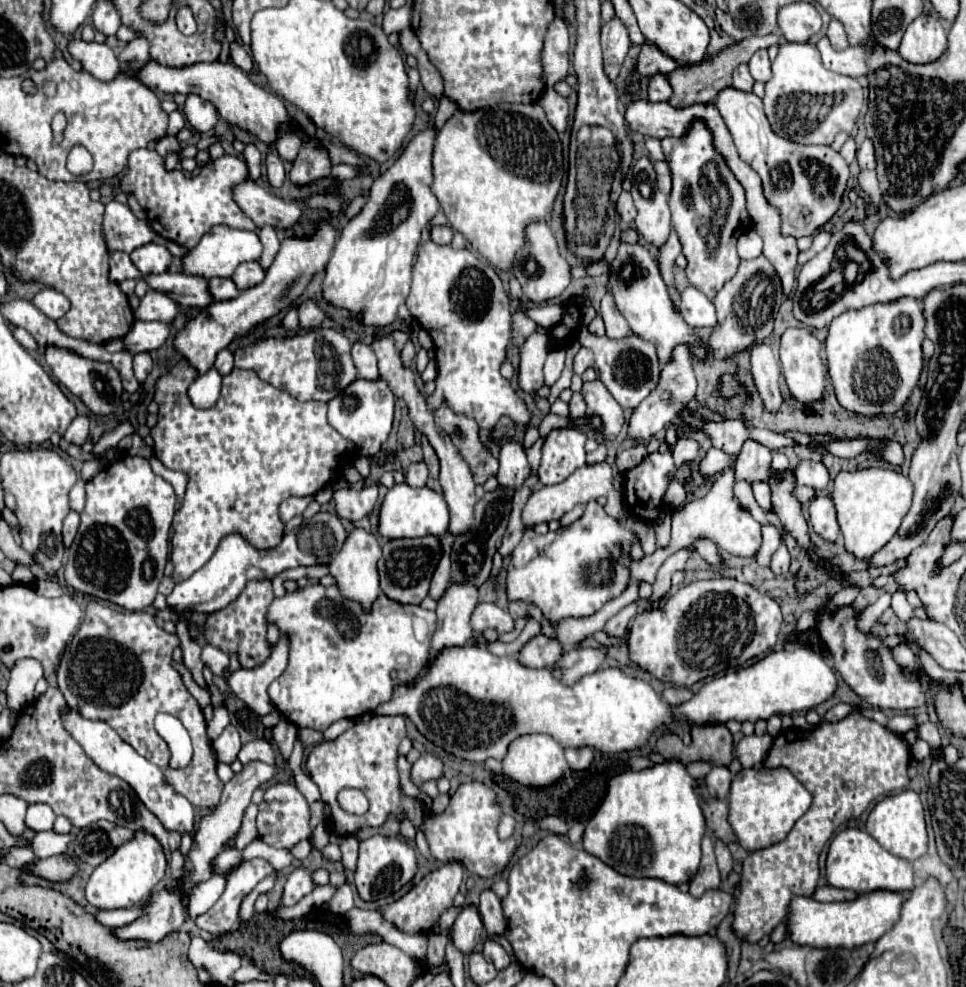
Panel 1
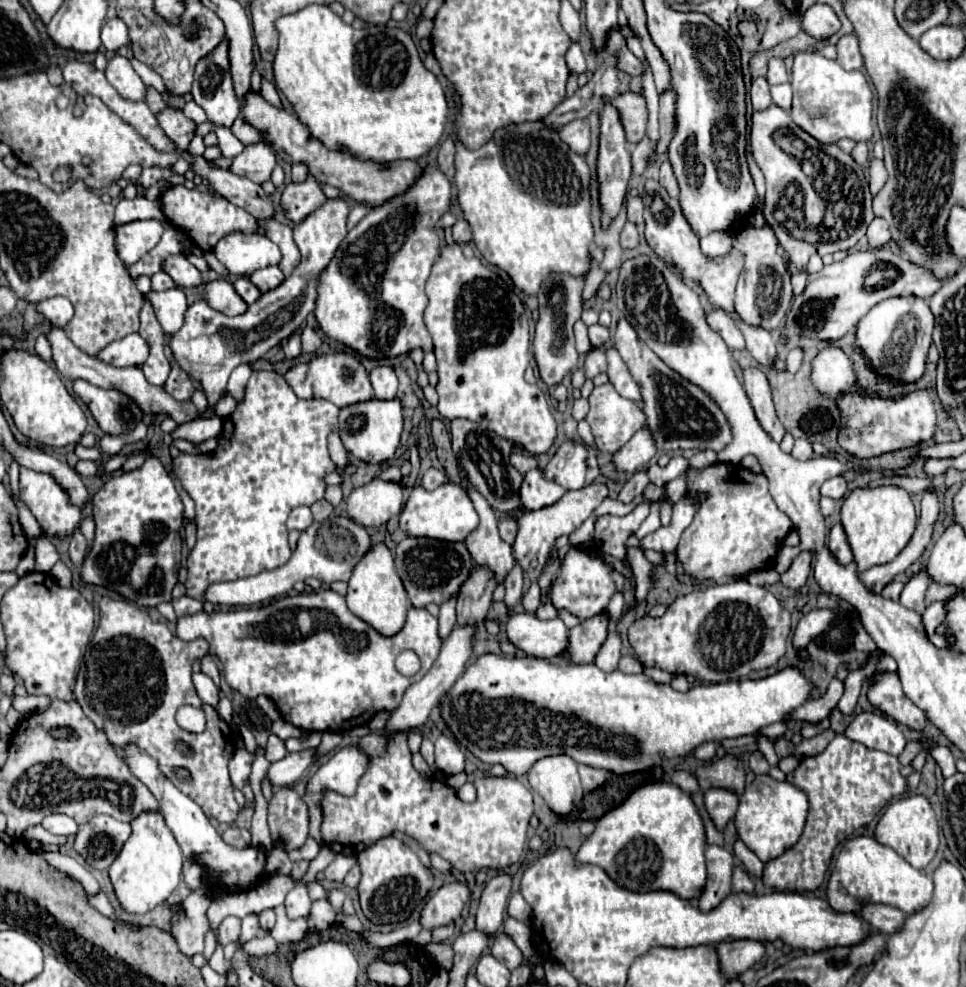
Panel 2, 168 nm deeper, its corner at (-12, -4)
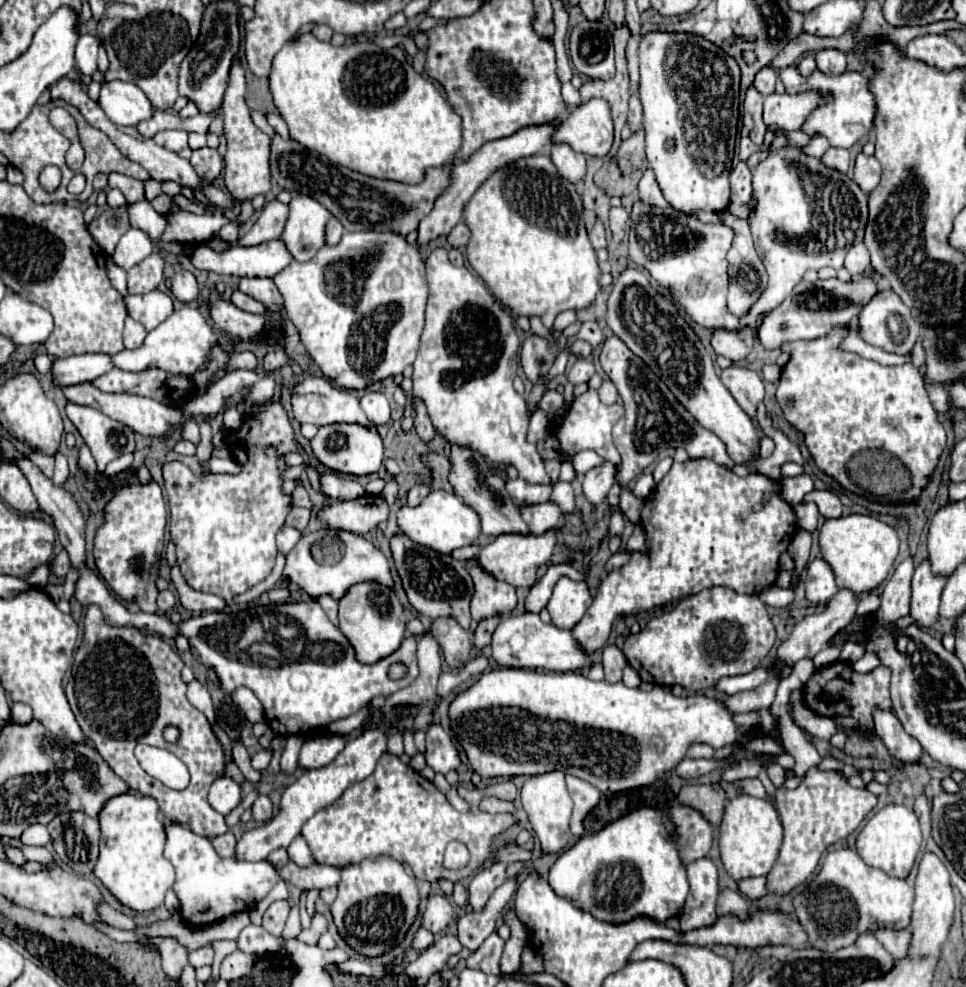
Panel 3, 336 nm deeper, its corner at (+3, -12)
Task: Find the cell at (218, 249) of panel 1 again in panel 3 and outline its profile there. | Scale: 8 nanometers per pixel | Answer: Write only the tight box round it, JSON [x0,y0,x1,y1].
[191,239,293,277]

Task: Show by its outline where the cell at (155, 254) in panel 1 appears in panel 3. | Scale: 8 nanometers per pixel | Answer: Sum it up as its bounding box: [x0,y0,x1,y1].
[171,271,199,303]

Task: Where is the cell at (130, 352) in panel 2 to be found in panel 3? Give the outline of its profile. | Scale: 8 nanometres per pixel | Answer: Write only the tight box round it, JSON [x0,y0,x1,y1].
[51,355,111,387]

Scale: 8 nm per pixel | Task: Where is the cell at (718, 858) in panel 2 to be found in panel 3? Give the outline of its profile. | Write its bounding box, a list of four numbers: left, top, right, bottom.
[679,859,719,933]

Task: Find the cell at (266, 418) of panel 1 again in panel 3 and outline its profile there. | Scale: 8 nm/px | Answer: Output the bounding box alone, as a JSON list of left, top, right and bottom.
[163,403,297,603]

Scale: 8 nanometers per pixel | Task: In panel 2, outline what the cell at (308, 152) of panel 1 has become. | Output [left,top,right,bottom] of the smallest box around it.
[282,175,326,223]

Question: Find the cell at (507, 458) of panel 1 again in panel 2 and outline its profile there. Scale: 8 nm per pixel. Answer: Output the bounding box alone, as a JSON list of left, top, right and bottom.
[520,469,566,511]

